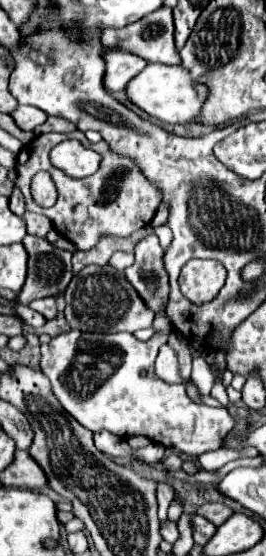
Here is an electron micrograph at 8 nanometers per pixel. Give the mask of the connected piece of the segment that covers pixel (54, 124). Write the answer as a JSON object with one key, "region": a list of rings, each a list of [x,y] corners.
{"region":[[[48,116],[48,120],[42,126],[38,126],[38,130],[34,130],[34,132],[36,134],[42,134],[42,132],[74,132],[76,129],[77,127],[72,122],[68,122],[64,118]]]}

